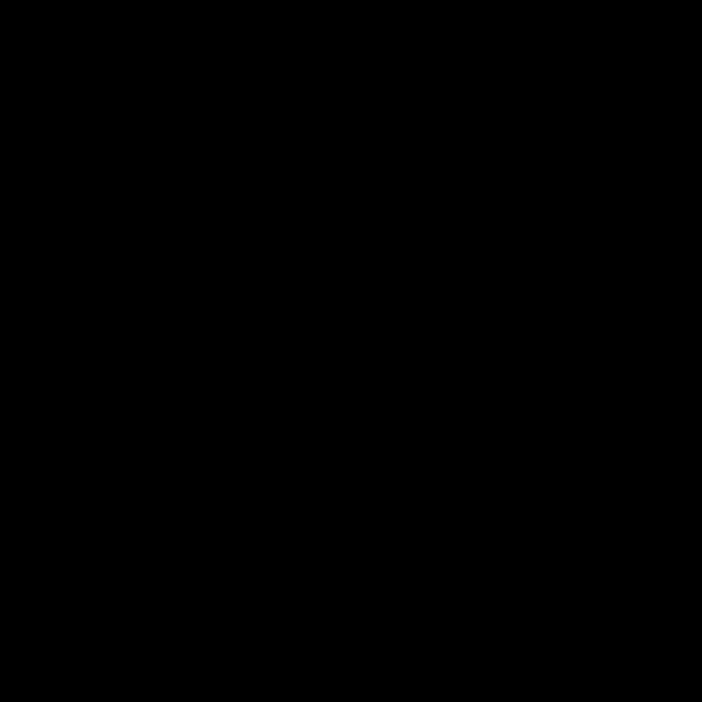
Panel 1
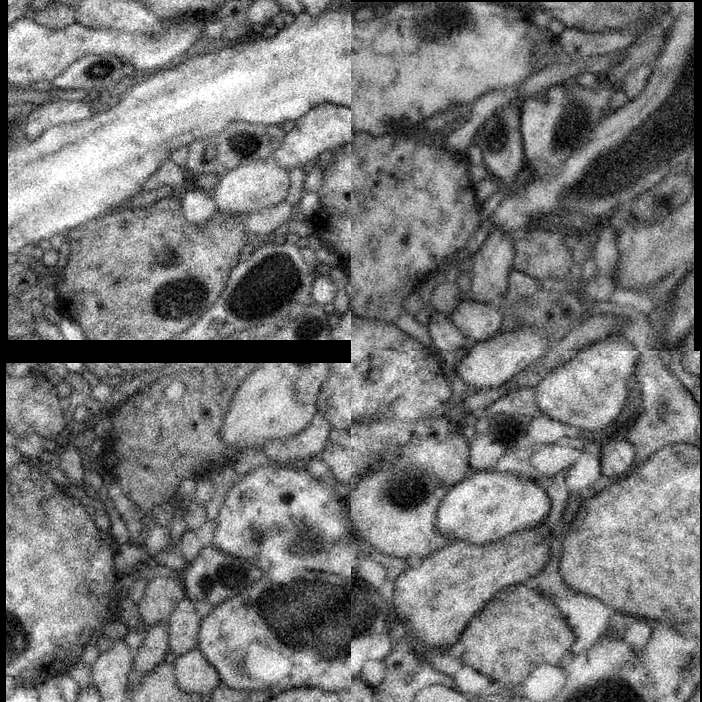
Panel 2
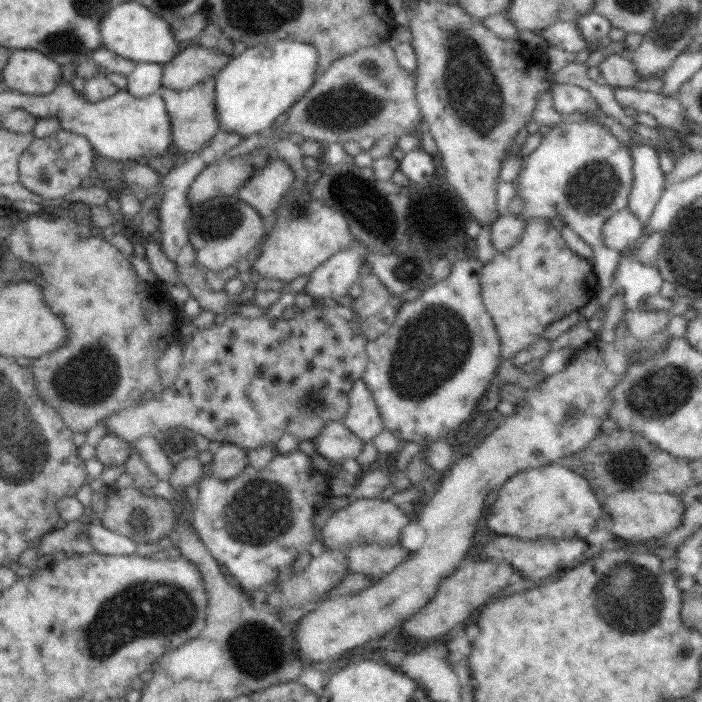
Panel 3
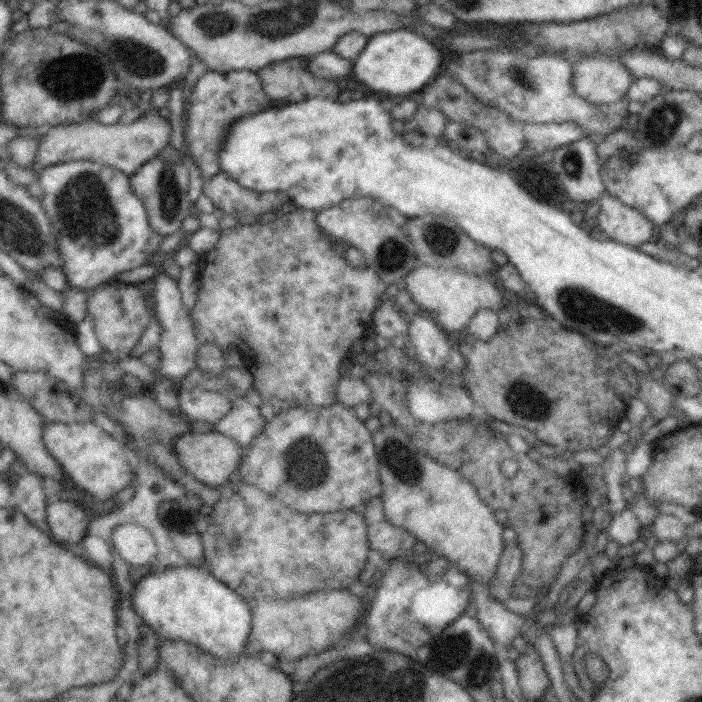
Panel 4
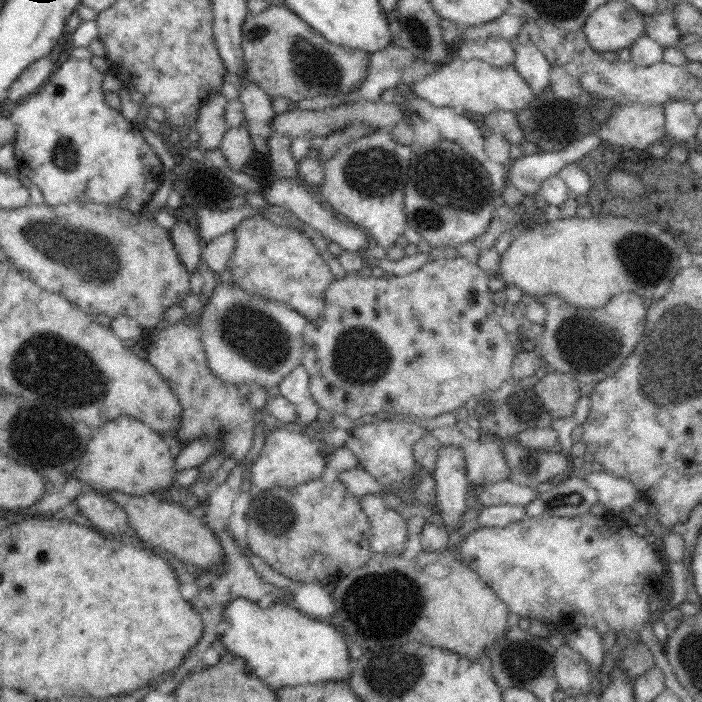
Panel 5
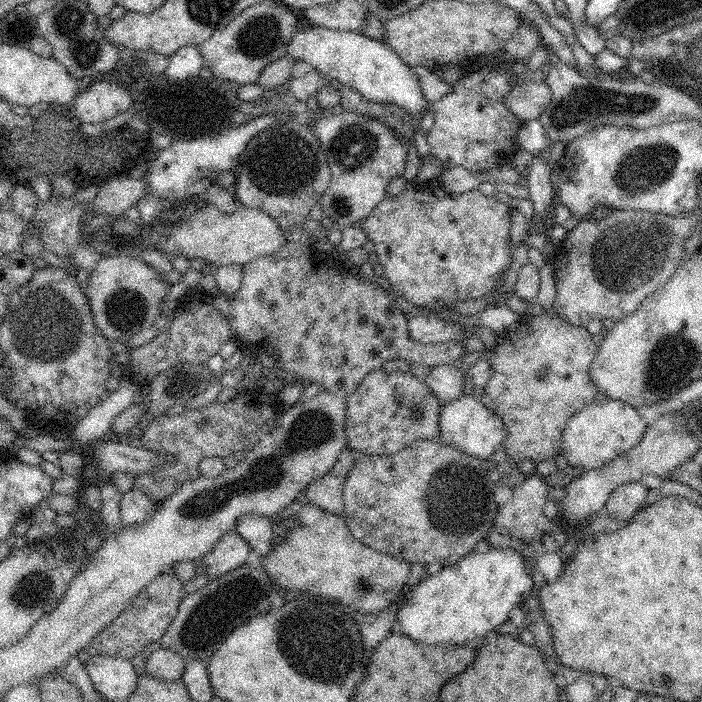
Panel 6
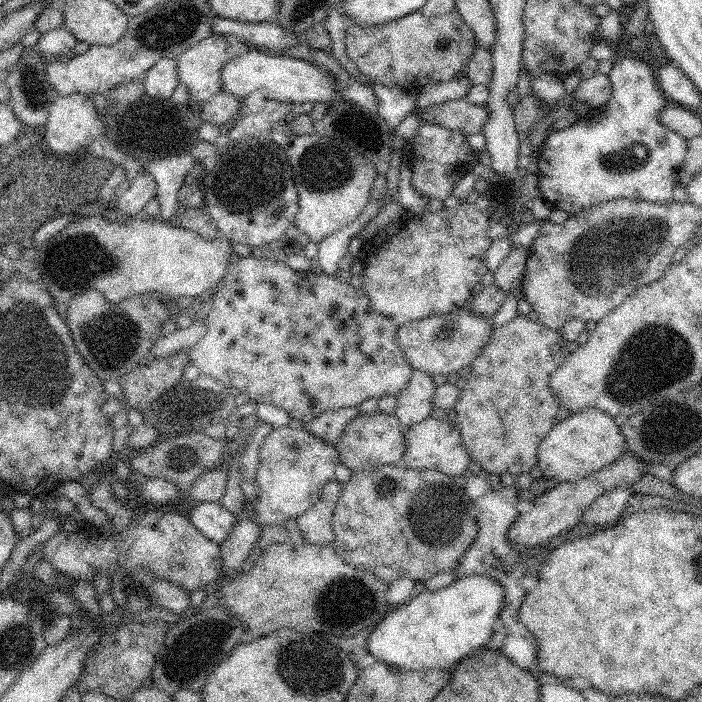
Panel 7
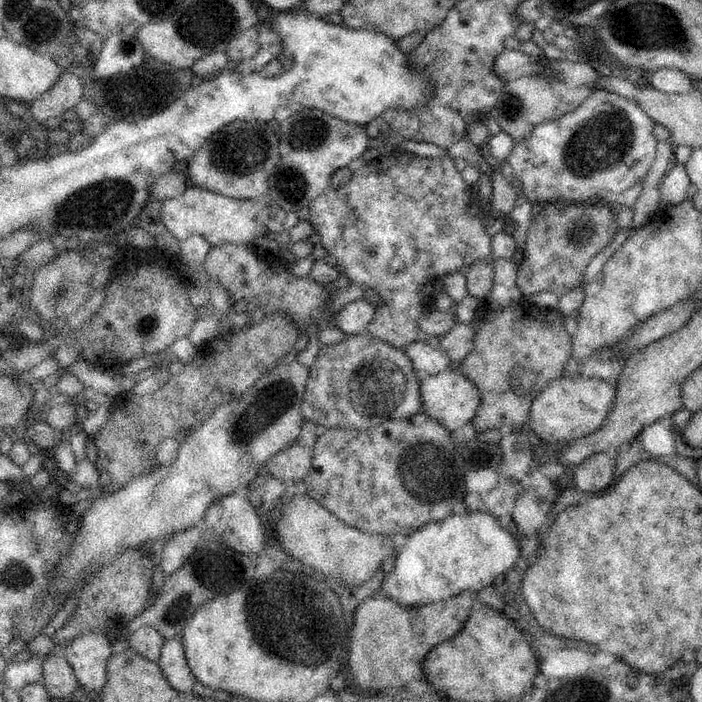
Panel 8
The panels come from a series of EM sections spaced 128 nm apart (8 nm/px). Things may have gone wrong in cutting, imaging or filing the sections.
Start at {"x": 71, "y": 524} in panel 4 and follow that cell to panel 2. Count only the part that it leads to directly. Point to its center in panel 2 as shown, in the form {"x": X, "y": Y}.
{"x": 617, "y": 457}

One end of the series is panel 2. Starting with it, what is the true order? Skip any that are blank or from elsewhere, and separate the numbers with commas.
2, 4, 8, 6, 7, 5, 3

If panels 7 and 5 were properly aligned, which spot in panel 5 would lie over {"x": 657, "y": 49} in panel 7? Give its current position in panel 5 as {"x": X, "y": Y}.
{"x": 44, "y": 49}

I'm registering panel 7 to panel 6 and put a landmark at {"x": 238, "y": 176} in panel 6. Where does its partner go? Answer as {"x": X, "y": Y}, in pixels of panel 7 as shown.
{"x": 213, "y": 198}

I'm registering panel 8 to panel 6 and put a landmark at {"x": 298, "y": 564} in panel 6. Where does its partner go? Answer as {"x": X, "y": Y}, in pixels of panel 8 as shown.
{"x": 260, "y": 550}

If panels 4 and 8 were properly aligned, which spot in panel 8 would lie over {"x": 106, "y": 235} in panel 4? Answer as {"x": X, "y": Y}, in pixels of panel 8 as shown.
{"x": 577, "y": 162}

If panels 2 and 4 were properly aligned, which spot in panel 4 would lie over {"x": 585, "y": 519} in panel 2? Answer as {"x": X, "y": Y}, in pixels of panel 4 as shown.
{"x": 83, "y": 587}

